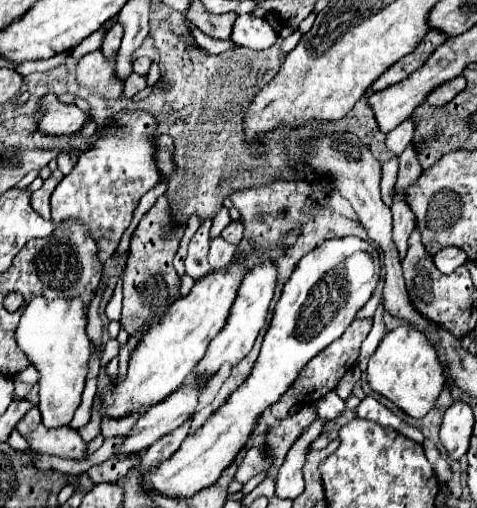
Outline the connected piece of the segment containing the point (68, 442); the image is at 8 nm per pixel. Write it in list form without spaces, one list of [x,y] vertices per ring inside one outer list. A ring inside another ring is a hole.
[[[32,407],[16,425],[18,433],[30,443],[30,447],[38,453],[60,455],[68,459],[84,459],[86,457],[86,443],[78,435],[78,431],[68,426],[60,429],[44,427],[40,419],[38,407]]]

